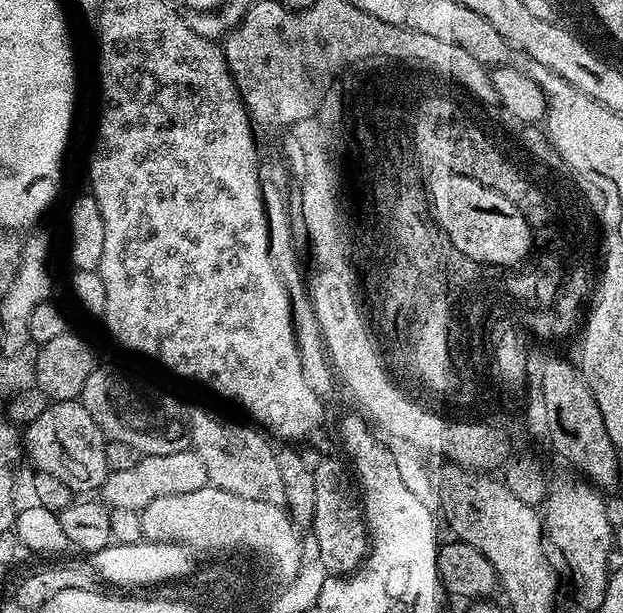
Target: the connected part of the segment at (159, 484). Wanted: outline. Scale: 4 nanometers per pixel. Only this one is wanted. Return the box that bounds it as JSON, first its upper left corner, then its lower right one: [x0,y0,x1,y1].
[99,447,209,510]

